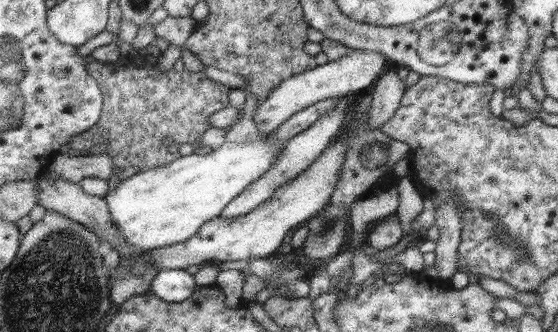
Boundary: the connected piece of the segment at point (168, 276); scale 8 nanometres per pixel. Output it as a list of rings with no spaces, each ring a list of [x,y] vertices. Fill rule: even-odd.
[[[187,270],[158,271],[150,292],[170,303],[184,302],[197,289],[195,278]]]

